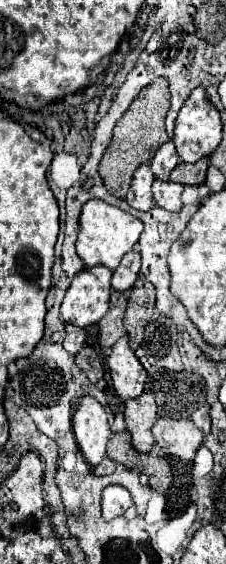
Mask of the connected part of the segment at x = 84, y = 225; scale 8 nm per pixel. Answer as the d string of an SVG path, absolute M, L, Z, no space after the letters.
M89 200L83 210L81 210L81 218L79 218L79 236L77 236L77 254L83 260L85 266L97 266L103 264L111 270L115 270L123 258L123 254L127 254L135 242L139 240L139 234L143 230L143 224L133 218L131 214L119 210L117 206L111 206L103 200Z

